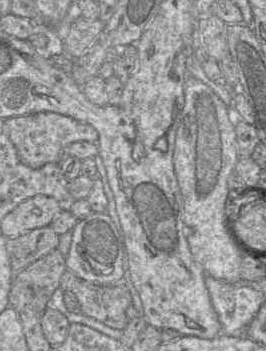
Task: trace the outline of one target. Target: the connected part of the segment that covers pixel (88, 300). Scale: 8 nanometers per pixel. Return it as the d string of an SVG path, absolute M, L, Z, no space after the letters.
M66 269L60 279L60 288L76 296L82 314L113 329L123 330L128 325L126 310L132 298L124 283L102 286Z

